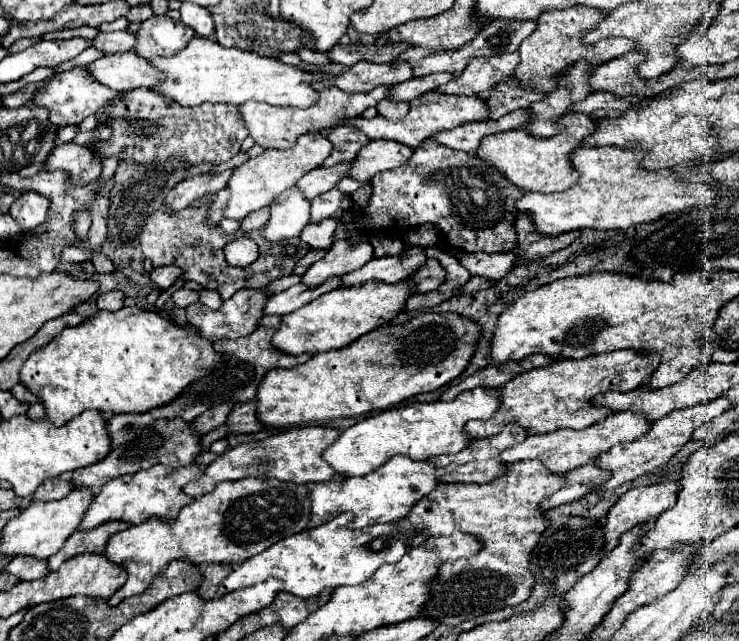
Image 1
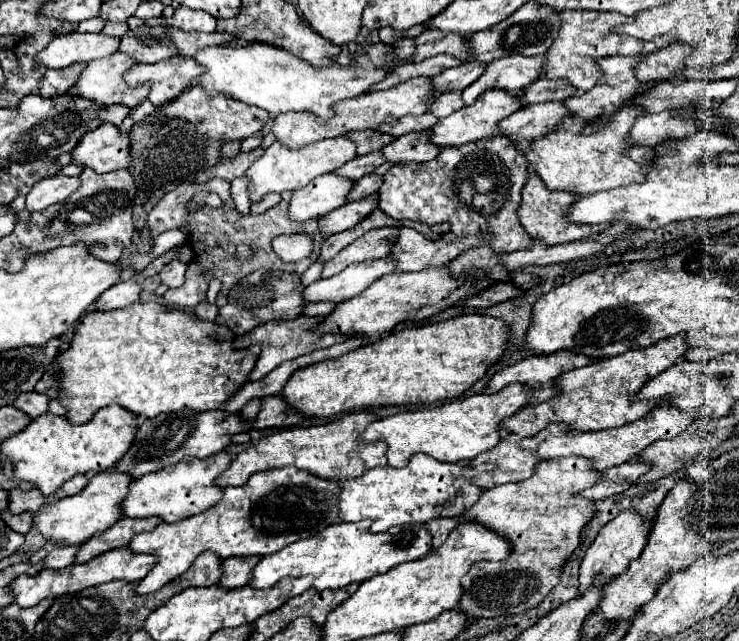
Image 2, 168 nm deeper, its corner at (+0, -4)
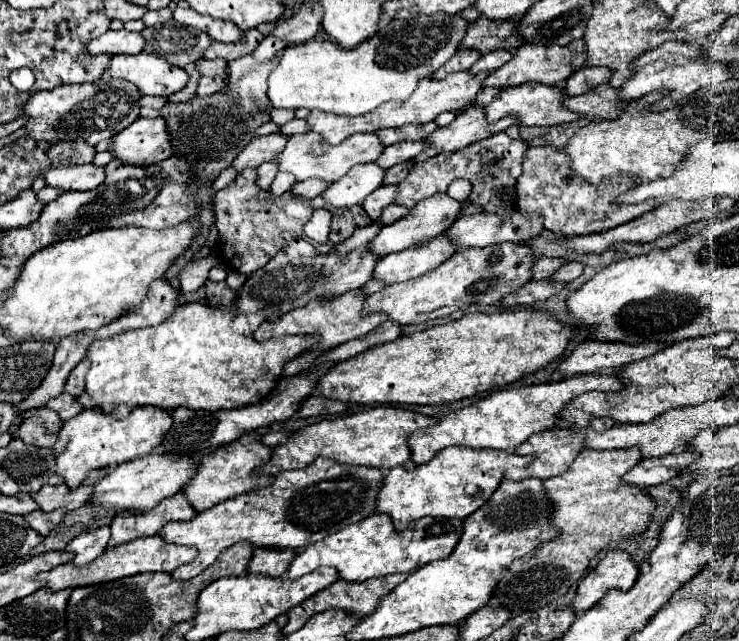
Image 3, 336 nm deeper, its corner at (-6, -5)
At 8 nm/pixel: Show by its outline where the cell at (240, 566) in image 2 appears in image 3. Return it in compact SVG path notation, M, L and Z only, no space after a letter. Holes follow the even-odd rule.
M257 548L249 564L249 572L265 576L283 576L289 568L289 562L293 562L293 556L297 556L297 550Z

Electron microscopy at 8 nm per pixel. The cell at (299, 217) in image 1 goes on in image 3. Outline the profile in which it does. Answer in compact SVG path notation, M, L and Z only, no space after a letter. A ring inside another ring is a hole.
M357 164L341 180L333 182L321 198L337 208L347 208L361 204L373 190L383 184L385 168L377 164Z

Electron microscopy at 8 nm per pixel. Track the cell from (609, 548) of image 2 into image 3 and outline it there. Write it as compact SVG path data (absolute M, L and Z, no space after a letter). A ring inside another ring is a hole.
M621 550L609 552L593 572L589 572L577 588L577 596L573 600L575 614L589 610L595 602L599 602L609 590L629 590L637 580L639 570L631 562L629 554Z

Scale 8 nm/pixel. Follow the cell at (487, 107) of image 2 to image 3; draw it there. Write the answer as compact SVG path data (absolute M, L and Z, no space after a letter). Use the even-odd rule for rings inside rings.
M537 82L531 84L523 84L523 86L515 86L515 88L505 88L491 104L485 106L487 112L487 120L489 122L497 122L503 116L517 116L519 124L523 126L555 126L555 124L563 124L563 122L573 122L579 120L581 114L573 114L571 110L565 110L563 106L565 96L561 94L559 86L541 86Z

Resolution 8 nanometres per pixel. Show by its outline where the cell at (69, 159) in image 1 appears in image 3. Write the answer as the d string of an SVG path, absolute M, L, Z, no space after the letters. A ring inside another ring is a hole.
M161 116L135 120L115 136L109 150L115 152L117 160L137 166L151 166L173 154L173 146L169 146L169 132Z

